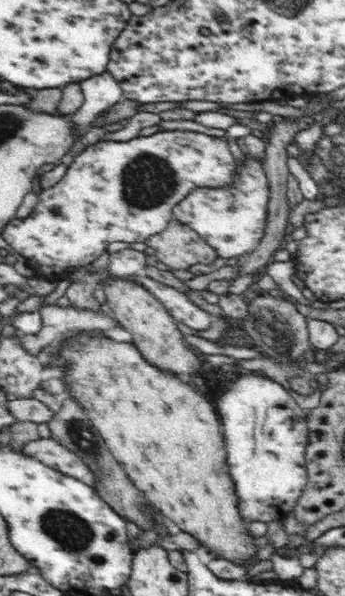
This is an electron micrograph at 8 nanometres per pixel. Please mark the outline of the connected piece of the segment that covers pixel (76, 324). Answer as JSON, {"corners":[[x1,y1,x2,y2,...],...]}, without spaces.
{"corners":[[53,302,39,310,42,328,38,335,22,335,20,345,32,356,39,357,44,347,54,346,64,341,78,330,99,331,121,327,115,318,100,311,57,307]]}

